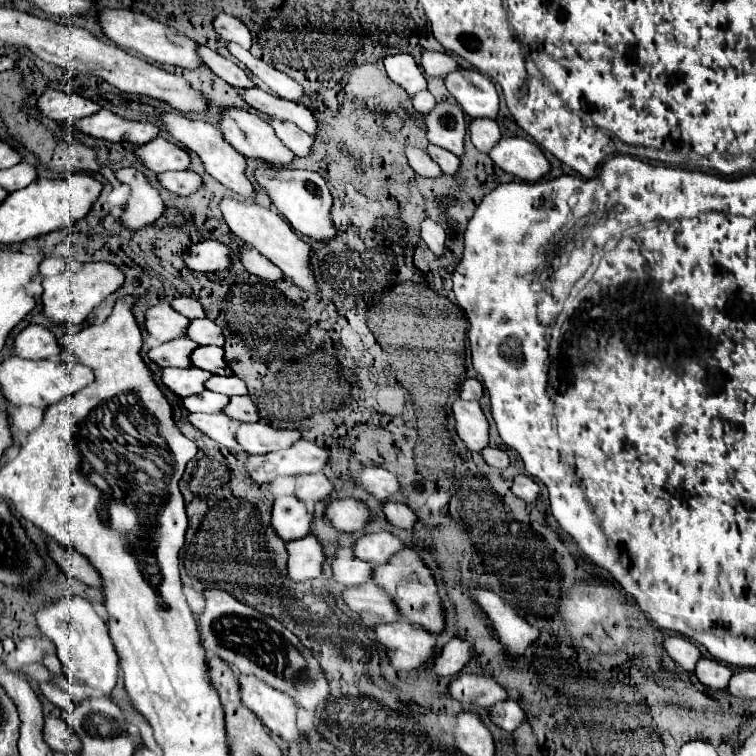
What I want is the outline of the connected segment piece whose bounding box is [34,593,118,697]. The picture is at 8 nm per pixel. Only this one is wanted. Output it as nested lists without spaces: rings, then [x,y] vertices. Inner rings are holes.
[[[70,593],[54,603],[38,607],[34,617],[40,633],[56,645],[64,673],[70,679],[76,679],[90,689],[98,689],[106,697],[112,697],[112,689],[118,683],[118,655],[108,635],[106,623],[98,617],[94,607],[84,597]]]

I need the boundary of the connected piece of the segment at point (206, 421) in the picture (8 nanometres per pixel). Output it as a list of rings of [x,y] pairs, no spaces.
[[[196,413],[196,415],[188,415],[186,419],[188,419],[188,423],[192,423],[192,427],[196,427],[202,435],[210,437],[212,441],[216,441],[228,449],[238,447],[232,441],[232,429],[236,429],[238,423],[232,421],[230,417],[224,417],[224,413],[216,413],[216,415]]]

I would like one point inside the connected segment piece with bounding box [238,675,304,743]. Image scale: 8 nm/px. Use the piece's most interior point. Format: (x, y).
(277, 711)

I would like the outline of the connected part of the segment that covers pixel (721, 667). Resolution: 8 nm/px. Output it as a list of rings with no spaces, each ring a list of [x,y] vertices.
[[[698,659],[696,663],[696,669],[694,669],[694,675],[696,679],[706,685],[706,687],[712,687],[712,689],[724,689],[732,677],[732,671],[730,667],[726,667],[724,663],[718,663],[714,659]]]

